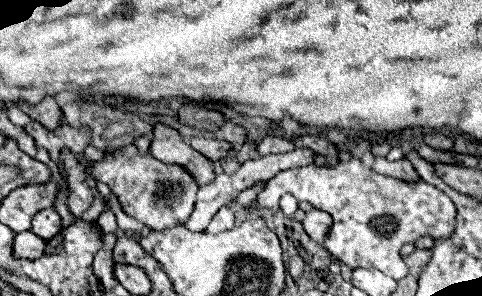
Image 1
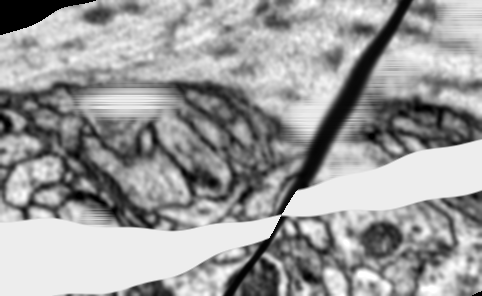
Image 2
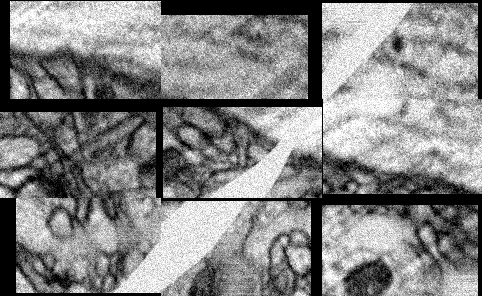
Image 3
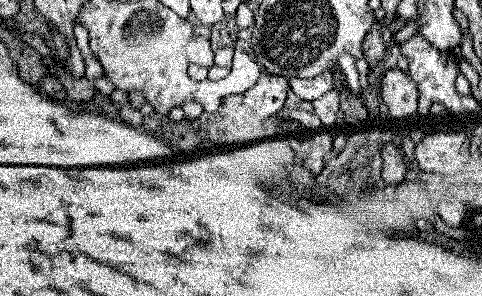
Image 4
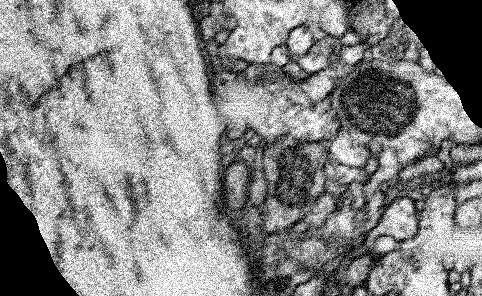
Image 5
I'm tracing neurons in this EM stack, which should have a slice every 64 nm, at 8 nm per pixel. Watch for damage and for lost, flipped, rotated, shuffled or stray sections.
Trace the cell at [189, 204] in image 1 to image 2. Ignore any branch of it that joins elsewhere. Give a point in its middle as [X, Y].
[146, 184]

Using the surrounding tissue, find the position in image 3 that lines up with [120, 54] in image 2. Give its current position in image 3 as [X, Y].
[130, 25]

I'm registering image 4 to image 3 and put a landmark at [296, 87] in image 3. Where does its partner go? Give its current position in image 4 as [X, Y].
[153, 185]

